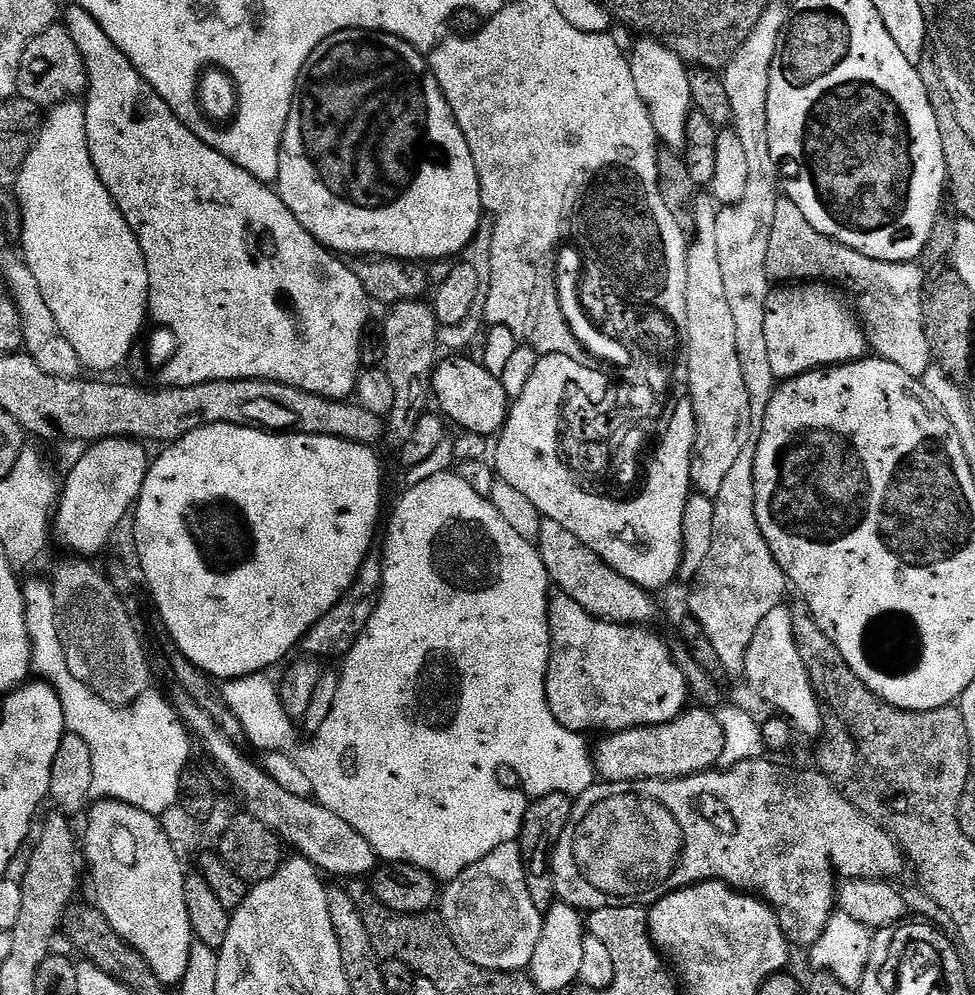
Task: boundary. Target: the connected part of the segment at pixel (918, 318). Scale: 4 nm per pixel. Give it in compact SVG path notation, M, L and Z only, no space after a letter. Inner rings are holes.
M780 198L774 206L770 250L766 250L766 274L772 282L827 282L837 289L845 288L850 295L856 296L854 311L863 327L871 351L879 359L894 362L894 366L906 370L906 374L917 378L923 377L924 372L933 363L932 351L926 342L922 322L924 273L919 263L895 264L866 258L866 254L858 254L858 250L831 240L826 234L818 234L818 230L814 230L814 226L810 226L810 222L802 218L802 210L798 210L798 206L794 206L792 200Z

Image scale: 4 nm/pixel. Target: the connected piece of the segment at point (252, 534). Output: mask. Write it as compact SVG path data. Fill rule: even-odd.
M216 496L216 500L192 504L192 508L184 512L184 528L188 528L188 540L192 540L196 556L204 560L204 568L208 568L212 576L232 576L232 572L244 572L248 564L256 564L256 552L260 552L260 540L256 540L256 524L252 524L252 516L248 516L248 512L244 512L236 500L228 500L228 496Z

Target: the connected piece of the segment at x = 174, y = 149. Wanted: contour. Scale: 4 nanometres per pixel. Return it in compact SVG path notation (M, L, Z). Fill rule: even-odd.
M76 6L63 13L62 23L68 29L70 38L74 38L74 46L78 46L78 54L82 54L82 62L86 62L86 70L88 71L88 91L86 93L86 101L88 105L84 108L84 128L82 124L82 132L88 142L88 149L90 150L90 158L94 170L98 170L98 178L102 178L102 182L106 186L106 190L114 198L114 202L118 206L118 210L126 218L126 222L130 226L130 230L134 230L134 234L138 238L138 242L142 246L142 254L146 258L146 270L148 271L148 310L153 321L157 325L163 326L176 336L176 353L172 355L172 361L169 364L163 365L159 369L160 380L159 383L166 388L176 387L192 387L195 384L214 382L215 380L271 380L274 383L282 383L288 387L296 387L298 390L308 391L310 394L324 396L327 399L344 400L351 397L356 390L356 379L360 377L362 367L360 362L360 344L364 339L364 327L370 320L368 315L368 307L370 301L368 295L364 293L364 287L355 271L351 267L348 268L343 264L345 261L339 255L333 254L328 251L324 245L320 244L308 231L298 222L298 218L294 218L294 214L290 214L290 210L282 202L280 193L273 190L269 185L261 184L258 178L251 176L246 170L242 170L242 166L238 166L234 162L230 162L230 158L226 158L218 150L214 150L209 144L204 144L202 138L198 138L192 133L186 125L178 119L170 110L170 106L166 106L166 102L159 96L159 94L152 89L150 82L146 82L146 78L142 78L142 74L132 65L132 60L126 58L126 54L122 54L122 50L118 50L118 46L114 46L114 42L110 42L110 34L106 34L106 30L102 30L102 26L98 26L98 22L94 20L92 15L85 10L82 6Z

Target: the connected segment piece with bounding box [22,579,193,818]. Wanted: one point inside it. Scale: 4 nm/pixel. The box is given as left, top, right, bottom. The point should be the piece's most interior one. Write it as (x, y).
(140, 752)

